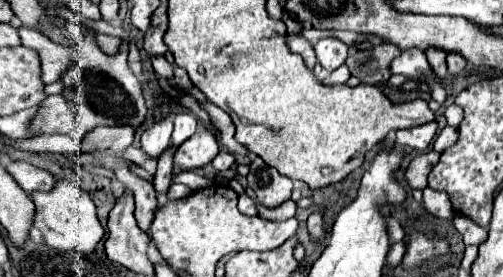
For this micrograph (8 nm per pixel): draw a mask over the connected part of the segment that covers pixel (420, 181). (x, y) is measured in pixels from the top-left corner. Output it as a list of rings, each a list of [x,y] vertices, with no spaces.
[[[428,152],[428,154],[420,154],[416,156],[408,168],[406,168],[406,180],[410,184],[410,188],[426,188],[426,178],[428,178],[428,172],[432,170],[432,166],[440,160],[440,154],[438,152]]]

